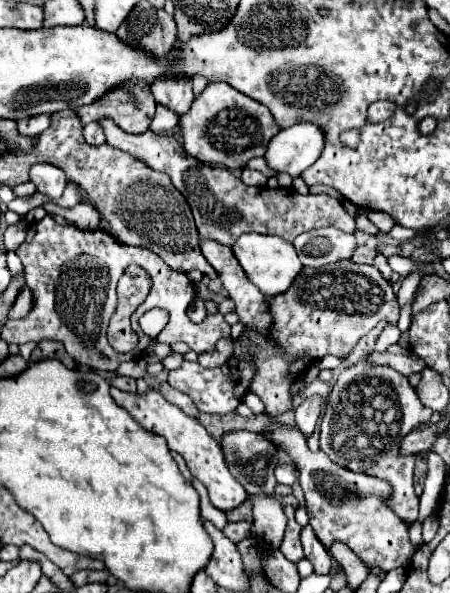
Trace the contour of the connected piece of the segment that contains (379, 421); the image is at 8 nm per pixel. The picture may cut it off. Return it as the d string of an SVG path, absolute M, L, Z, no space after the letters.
M362 359L358 365L344 369L328 397L322 419L320 449L338 465L356 473L366 473L390 483L392 493L384 505L400 515L408 525L418 519L418 497L414 493L416 455L400 453L400 439L416 425L430 421L432 409L422 405L406 377L390 367L370 365Z

